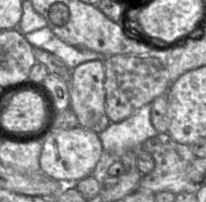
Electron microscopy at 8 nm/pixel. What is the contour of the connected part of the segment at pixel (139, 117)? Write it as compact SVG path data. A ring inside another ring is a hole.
M146 104L128 118L110 122L98 136L106 153L121 157L127 150L138 150L142 143L157 134L151 123L151 104Z

